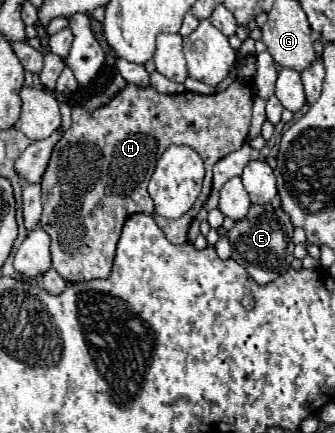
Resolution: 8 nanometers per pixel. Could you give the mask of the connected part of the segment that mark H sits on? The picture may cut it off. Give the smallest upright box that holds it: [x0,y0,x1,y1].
[41,56,255,284]

